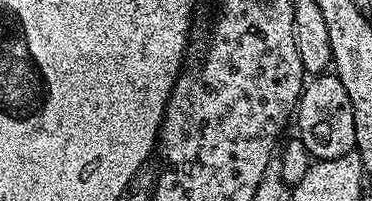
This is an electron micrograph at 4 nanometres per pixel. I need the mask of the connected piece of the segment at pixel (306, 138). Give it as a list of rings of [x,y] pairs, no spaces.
[[[323,74],[305,81],[296,109],[297,120],[297,139],[304,142],[314,160],[335,160],[340,158],[340,154],[355,151],[356,126],[352,118],[352,102],[348,102],[348,90],[344,90],[337,76]]]

